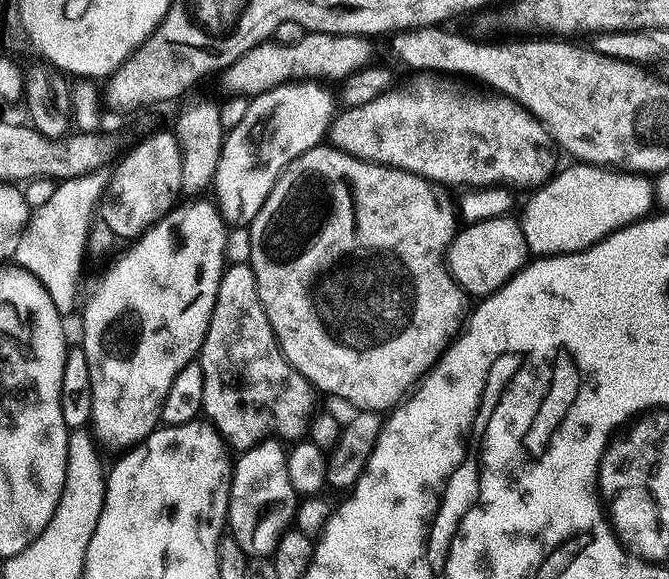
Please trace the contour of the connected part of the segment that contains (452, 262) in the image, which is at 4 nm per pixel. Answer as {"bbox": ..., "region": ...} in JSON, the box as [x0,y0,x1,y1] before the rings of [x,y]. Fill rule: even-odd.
{"bbox":[446,214,529,298],"region":[[[507,214],[469,223],[453,236],[446,253],[446,268],[469,297],[483,298],[496,292],[524,267],[529,250],[519,223],[511,218]]]}

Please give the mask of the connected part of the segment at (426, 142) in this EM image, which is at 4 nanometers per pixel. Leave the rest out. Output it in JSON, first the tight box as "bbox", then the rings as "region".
{"bbox":[330,90,553,190],"region":[[[388,90],[360,107],[347,107],[344,114],[337,115],[330,126],[331,143],[359,160],[385,164],[387,168],[400,168],[437,185],[468,184],[469,189],[482,189],[517,184],[520,188],[532,190],[545,183],[548,167],[552,164],[553,145],[544,125],[523,107],[517,106],[513,112],[486,110],[475,118],[453,114],[454,122],[450,126],[432,98],[394,91]]]}

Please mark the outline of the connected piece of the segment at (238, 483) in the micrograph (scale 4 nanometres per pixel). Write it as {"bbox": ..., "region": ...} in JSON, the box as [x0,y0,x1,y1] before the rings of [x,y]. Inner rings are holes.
{"bbox":[226,438,298,558],"region":[[[269,438],[262,440],[259,444],[255,444],[253,448],[248,448],[245,452],[241,452],[235,457],[232,466],[232,484],[228,487],[228,518],[226,524],[230,529],[231,536],[238,542],[238,546],[242,546],[242,550],[249,556],[249,558],[256,558],[256,556],[264,556],[260,558],[271,557],[272,552],[276,549],[276,544],[280,540],[280,535],[283,534],[283,532],[287,532],[290,525],[296,519],[297,503],[298,493],[294,490],[294,486],[290,482],[290,474],[288,473],[288,454],[285,445],[281,443],[279,439]]]}

